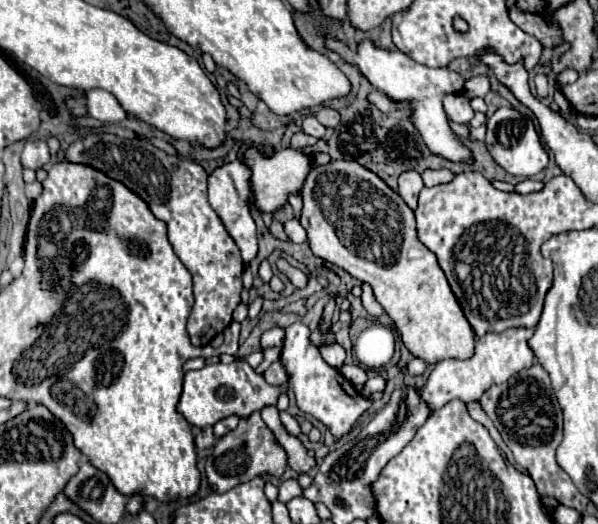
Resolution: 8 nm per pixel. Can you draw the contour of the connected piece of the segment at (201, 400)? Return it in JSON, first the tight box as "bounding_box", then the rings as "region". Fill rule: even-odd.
{"bounding_box":[178,358,286,428],"region":[[[244,358],[230,364],[206,364],[202,370],[188,370],[184,374],[184,388],[178,402],[178,412],[182,412],[182,416],[192,426],[204,428],[216,424],[226,416],[236,414],[242,418],[244,414],[252,414],[252,410],[262,410],[268,404],[276,404],[280,392],[284,390],[286,386],[270,386],[264,376],[256,374]]]}

